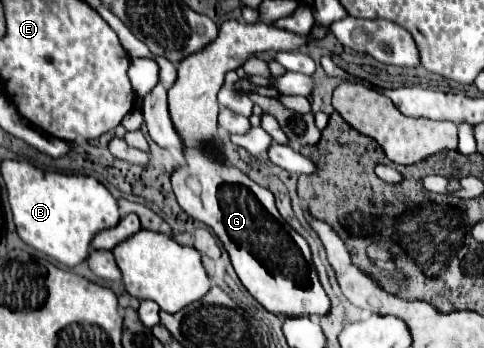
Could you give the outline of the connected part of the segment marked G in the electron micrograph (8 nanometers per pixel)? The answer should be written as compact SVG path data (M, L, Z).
M226 20L218 30L216 42L178 64L178 80L168 90L170 118L178 136L182 138L186 158L186 164L176 168L170 176L178 204L188 216L212 228L228 252L242 286L266 310L278 316L298 316L308 312L328 314L330 300L316 280L318 276L310 262L310 248L306 240L292 228L286 230L286 222L278 214L270 190L254 184L254 180L250 180L244 172L238 172L238 168L230 166L230 162L224 160L224 154L210 156L210 144L218 144L218 148L222 148L216 136L216 94L222 88L226 72L240 68L248 58L266 50L300 50L310 40L322 40L328 32L329 26L319 23L313 25L310 34L300 36L288 30L266 26L262 22L242 24L238 20Z

